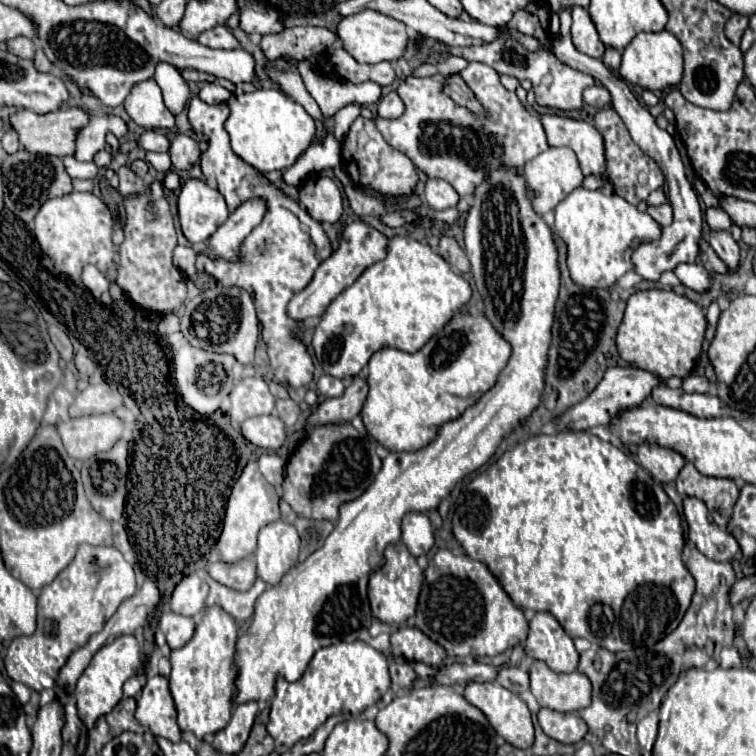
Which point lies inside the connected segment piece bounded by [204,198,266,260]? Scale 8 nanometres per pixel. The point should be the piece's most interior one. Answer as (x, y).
(224, 243)

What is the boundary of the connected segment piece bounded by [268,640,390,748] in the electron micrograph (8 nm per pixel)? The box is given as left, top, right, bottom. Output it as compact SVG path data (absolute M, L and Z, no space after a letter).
M362 640L340 642L334 646L320 648L300 680L288 682L276 680L276 694L272 698L272 712L268 722L268 734L276 744L292 748L296 742L314 734L330 716L336 714L362 714L368 706L374 706L390 688L388 662L382 652Z

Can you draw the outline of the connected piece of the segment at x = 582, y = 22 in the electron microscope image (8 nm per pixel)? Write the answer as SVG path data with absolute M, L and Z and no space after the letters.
M572 6L572 42L576 48L592 58L602 58L606 46L600 42L596 26L582 6Z

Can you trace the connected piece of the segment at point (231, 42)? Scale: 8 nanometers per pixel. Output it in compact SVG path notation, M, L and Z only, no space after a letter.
M216 26L212 30L202 32L196 38L200 44L208 46L208 48L220 48L220 50L234 50L240 48L240 42L232 36L232 32L226 26Z

